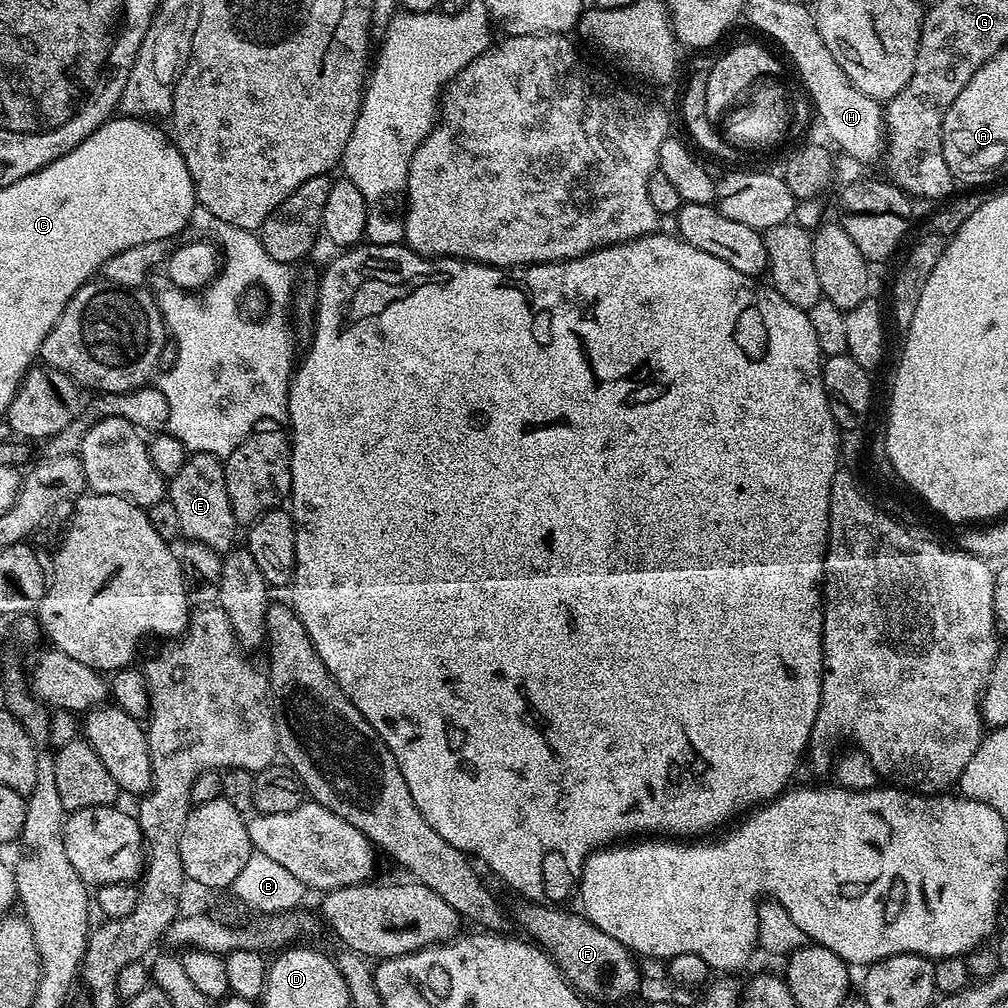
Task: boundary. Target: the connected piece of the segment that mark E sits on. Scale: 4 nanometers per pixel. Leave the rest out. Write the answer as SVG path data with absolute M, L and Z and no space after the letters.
M205 452L191 453L182 470L178 470L178 474L171 477L166 488L166 498L174 502L180 534L185 541L202 542L202 546L210 546L210 550L221 554L232 551L237 543L238 525L234 510L230 510L230 494L226 494L226 478L221 457Z

